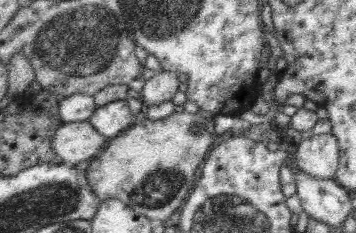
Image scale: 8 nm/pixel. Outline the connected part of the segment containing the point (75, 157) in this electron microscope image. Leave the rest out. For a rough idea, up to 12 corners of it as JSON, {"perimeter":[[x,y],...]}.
{"perimeter":[[89,121],[56,128],[50,146],[75,166],[108,140]]}

